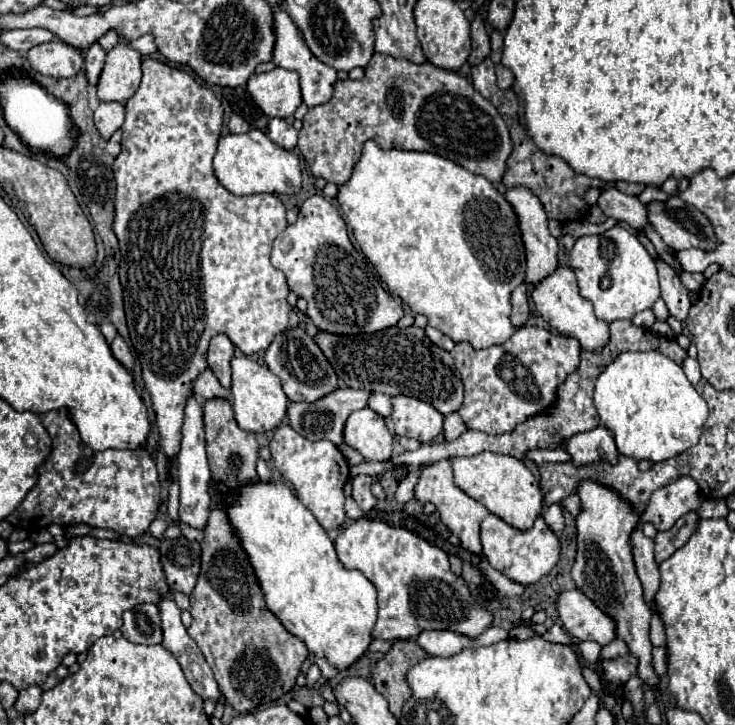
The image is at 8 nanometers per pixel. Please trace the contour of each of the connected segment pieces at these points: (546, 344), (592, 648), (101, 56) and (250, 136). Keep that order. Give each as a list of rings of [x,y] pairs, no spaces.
[[[525,325],[499,347],[477,351],[469,343],[457,343],[451,357],[455,359],[465,385],[465,401],[459,415],[469,429],[491,435],[509,433],[517,423],[523,423],[527,417],[543,413],[553,405],[557,399],[557,385],[579,365],[579,351],[579,343],[573,337]]]
[[[583,641],[583,643],[579,643],[579,653],[581,653],[583,661],[587,661],[587,663],[595,663],[595,661],[599,661],[601,645],[595,643],[595,641]]]
[[[95,41],[95,45],[89,47],[87,55],[85,55],[85,73],[87,73],[87,79],[89,83],[97,83],[99,81],[99,75],[101,75],[101,69],[103,69],[103,63],[105,63],[105,49]]]
[[[253,129],[243,135],[225,135],[219,139],[217,155],[213,159],[217,179],[235,195],[275,193],[295,195],[301,189],[301,165],[293,151],[275,145],[263,131]]]

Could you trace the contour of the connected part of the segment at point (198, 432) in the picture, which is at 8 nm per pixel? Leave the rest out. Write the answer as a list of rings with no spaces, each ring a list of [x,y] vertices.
[[[191,397],[185,407],[185,423],[183,423],[183,441],[181,451],[177,455],[177,481],[179,481],[179,519],[181,523],[193,529],[205,529],[209,509],[211,509],[211,471],[207,465],[205,453],[205,433],[203,433],[203,409]]]

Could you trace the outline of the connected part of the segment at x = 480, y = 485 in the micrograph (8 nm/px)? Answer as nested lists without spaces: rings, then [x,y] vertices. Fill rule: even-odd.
[[[479,453],[473,457],[453,457],[453,477],[455,485],[465,491],[475,501],[483,503],[493,515],[507,521],[517,529],[531,529],[533,521],[543,513],[543,497],[539,491],[539,481],[525,467],[523,461],[501,455],[501,453]]]

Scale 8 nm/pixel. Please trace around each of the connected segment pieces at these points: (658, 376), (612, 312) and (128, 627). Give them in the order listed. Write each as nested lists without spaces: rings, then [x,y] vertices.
[[[659,351],[621,353],[595,383],[595,407],[601,423],[613,431],[617,449],[635,461],[667,461],[693,447],[707,421],[705,399],[685,377],[681,365]]]
[[[611,227],[601,235],[579,237],[569,253],[569,265],[577,275],[581,295],[593,303],[595,315],[607,323],[633,319],[633,315],[651,309],[659,299],[655,261],[639,239],[623,227]]]
[[[141,603],[127,613],[123,613],[123,627],[121,633],[133,641],[143,645],[155,645],[161,643],[161,621],[157,605],[153,603]]]

